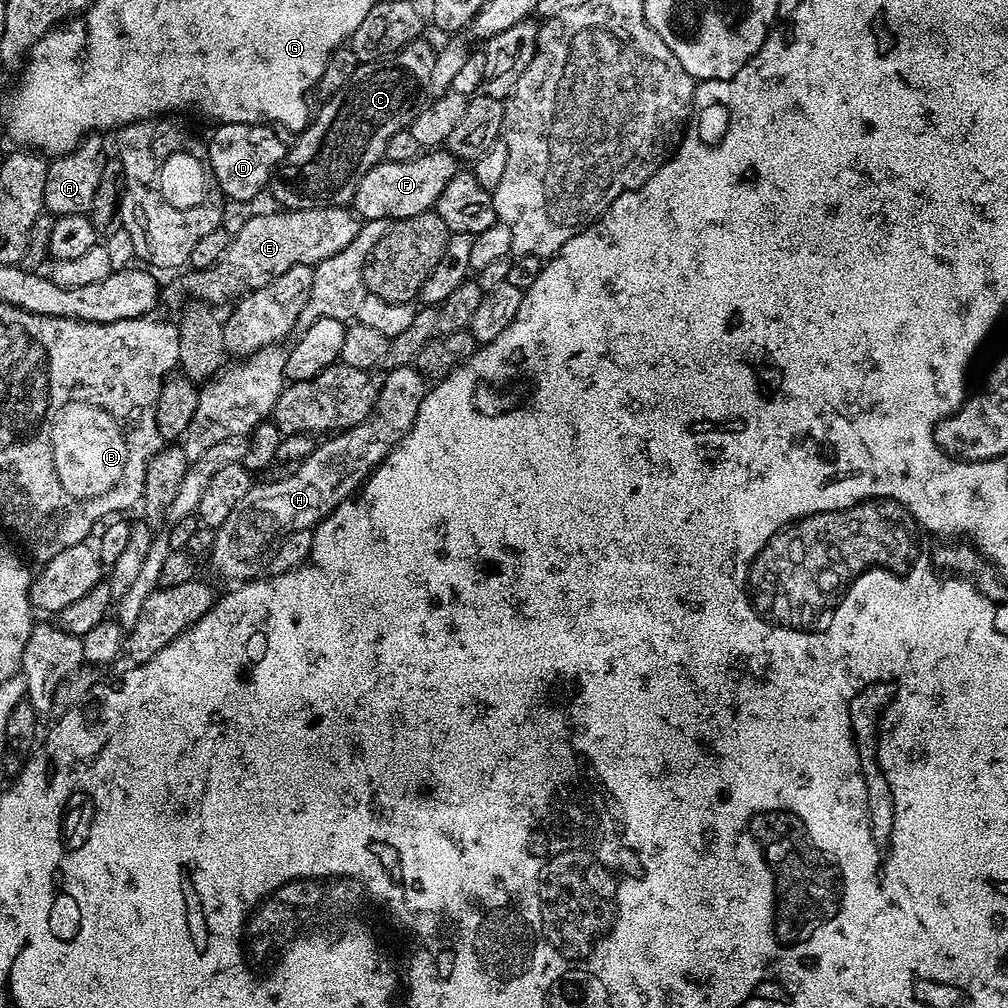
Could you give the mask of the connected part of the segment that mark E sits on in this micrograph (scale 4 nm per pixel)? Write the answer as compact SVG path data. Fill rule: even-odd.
M301 207L301 212L264 212L254 214L246 226L242 227L238 233L233 235L230 246L226 254L214 266L209 268L198 268L189 271L189 276L184 276L180 280L180 292L184 296L192 295L191 299L196 302L203 302L209 306L221 306L229 300L235 301L237 298L262 286L266 286L278 274L286 274L290 266L295 264L311 264L313 266L321 264L330 254L338 254L338 250L354 239L354 234L358 234L362 223L361 217L357 216L351 207L343 208L310 208Z

